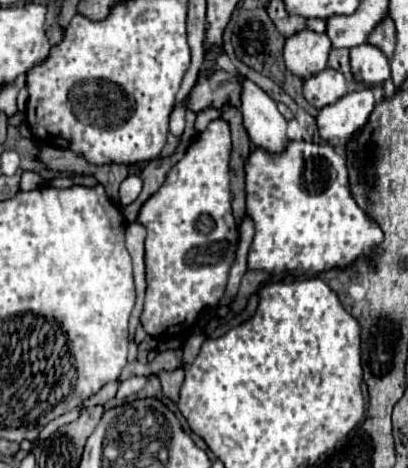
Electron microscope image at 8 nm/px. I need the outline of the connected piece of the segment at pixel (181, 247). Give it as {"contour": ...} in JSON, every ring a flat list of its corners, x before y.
{"contour":[[217,118,187,148,185,156,167,172,163,186,139,210,137,222,147,228,145,266,149,270,147,294,139,320,149,336,157,338,163,334,175,334,177,330,189,330,195,324,197,316,211,304,217,304,225,294,227,272,235,260,237,250,237,230,229,198,229,154,229,124]]}

